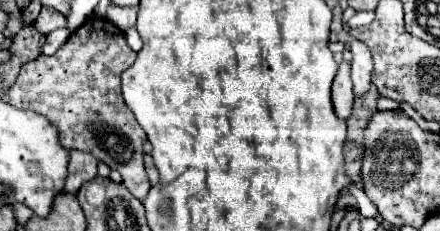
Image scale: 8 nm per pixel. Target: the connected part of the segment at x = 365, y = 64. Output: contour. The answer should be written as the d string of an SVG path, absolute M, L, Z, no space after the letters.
M344 36L344 42L348 44L350 52L354 54L352 58L352 82L354 82L354 94L360 96L368 92L370 88L370 72L372 72L372 56L366 44L360 40L354 40L350 36Z

